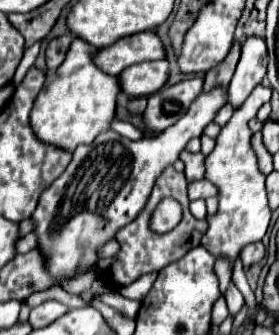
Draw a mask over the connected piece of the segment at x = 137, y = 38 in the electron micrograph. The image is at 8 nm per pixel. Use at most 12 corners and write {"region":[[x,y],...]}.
{"region":[[155,31],[97,49],[93,63],[109,75],[165,57]]}

